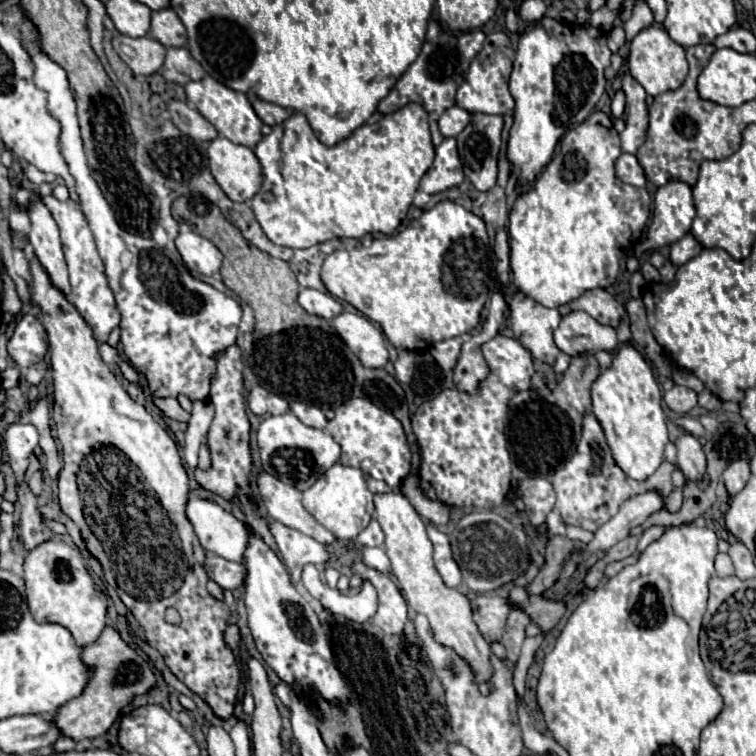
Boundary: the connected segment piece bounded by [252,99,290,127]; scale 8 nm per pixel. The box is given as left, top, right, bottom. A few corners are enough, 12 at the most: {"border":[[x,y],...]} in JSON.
{"border":[[254,99],[254,111],[270,127],[290,117],[280,105]]}

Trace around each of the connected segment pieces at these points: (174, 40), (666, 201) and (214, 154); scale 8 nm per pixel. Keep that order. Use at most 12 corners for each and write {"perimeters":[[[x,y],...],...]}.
{"perimeters":[[[170,7],[152,13],[148,35],[164,47],[186,45],[186,29]],[[658,187],[644,249],[682,239],[696,217],[692,187]],[[216,137],[208,147],[214,179],[244,203],[262,187],[250,147]]]}

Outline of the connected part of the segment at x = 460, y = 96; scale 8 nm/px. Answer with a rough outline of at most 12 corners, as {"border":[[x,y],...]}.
{"border":[[490,33],[458,87],[470,113],[514,109],[508,91],[514,49]]}

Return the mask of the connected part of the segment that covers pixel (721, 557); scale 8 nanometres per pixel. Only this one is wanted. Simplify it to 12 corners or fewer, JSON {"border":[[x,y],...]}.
{"border":[[718,553],[714,573],[718,577],[734,575],[734,565],[726,553]]}

